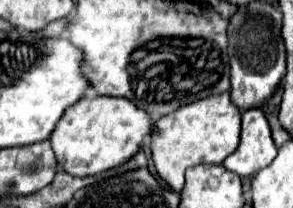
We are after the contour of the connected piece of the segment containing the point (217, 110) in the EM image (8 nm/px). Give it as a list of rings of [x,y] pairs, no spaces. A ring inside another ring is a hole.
[[[230,93],[206,97],[188,103],[174,113],[162,117],[152,133],[152,159],[158,175],[174,189],[182,191],[184,171],[202,163],[220,165],[230,153],[236,151],[240,141],[240,109],[230,101]]]

